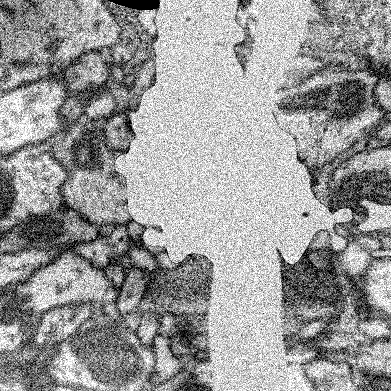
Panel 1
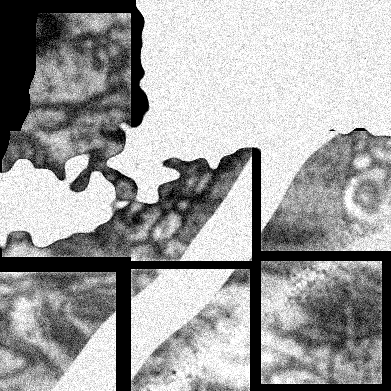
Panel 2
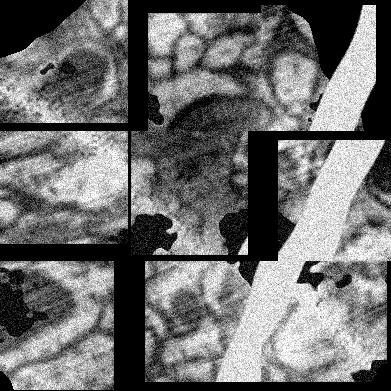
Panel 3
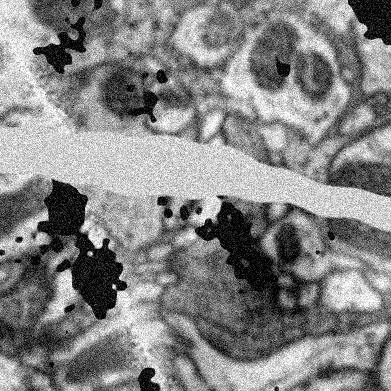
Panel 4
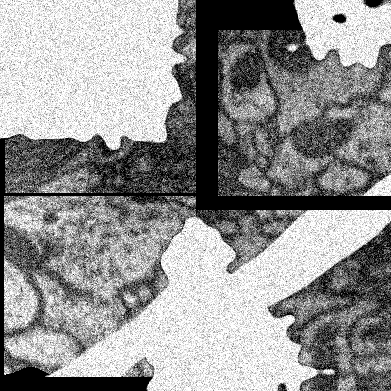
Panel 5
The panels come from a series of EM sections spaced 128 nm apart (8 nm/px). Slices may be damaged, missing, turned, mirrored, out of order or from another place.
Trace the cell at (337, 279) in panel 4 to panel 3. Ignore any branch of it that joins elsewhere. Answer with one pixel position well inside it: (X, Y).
(293, 78)

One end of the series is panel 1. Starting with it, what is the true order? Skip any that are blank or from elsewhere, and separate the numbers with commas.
1, 3, 4, 2, 5

